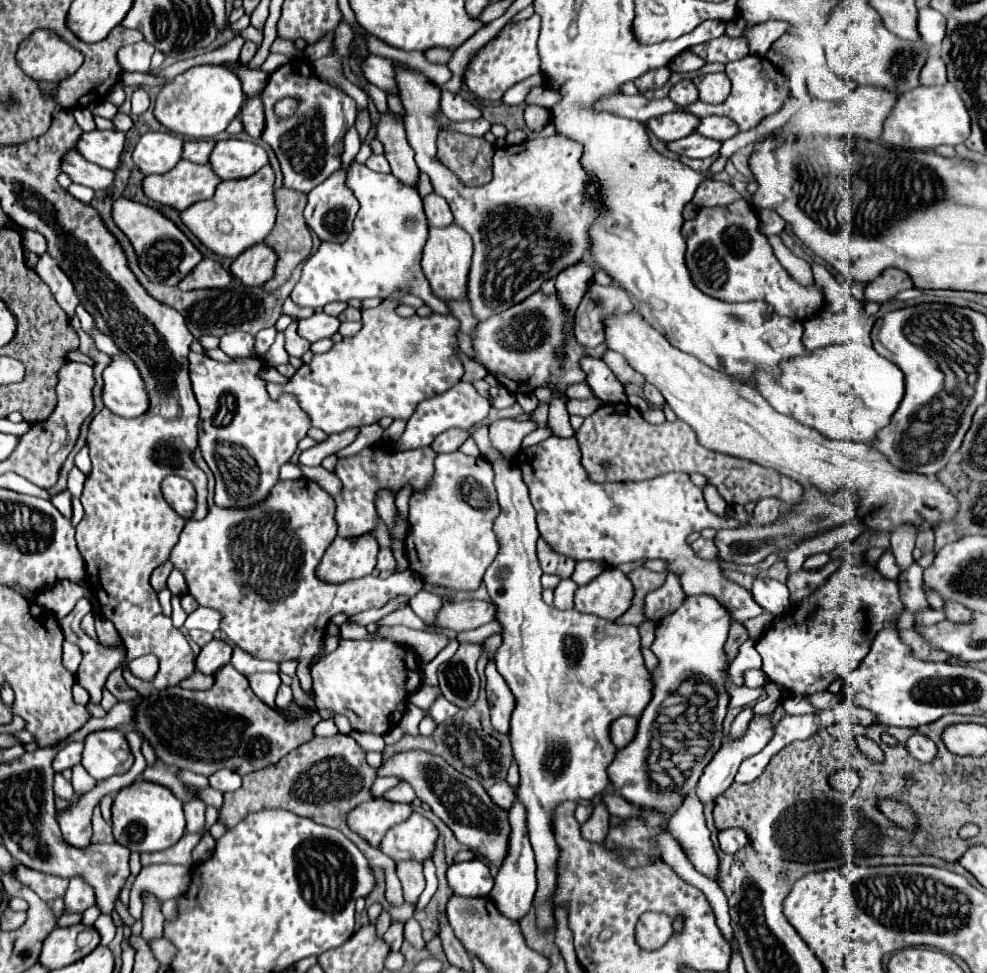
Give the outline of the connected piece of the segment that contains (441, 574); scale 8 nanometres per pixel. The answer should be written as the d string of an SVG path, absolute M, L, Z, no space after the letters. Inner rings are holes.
M461 451L441 453L435 459L433 483L427 491L413 493L409 499L409 533L405 551L411 571L425 583L455 591L477 591L485 569L499 553L493 521L499 515L493 469L487 459L469 457Z

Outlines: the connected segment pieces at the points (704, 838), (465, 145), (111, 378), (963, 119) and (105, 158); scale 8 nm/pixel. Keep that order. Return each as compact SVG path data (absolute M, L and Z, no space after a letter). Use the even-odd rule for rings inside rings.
M691 793L669 821L669 833L685 853L687 861L705 877L717 881L719 857L711 843L711 831L705 825L703 805Z
M441 129L437 135L437 159L467 187L479 187L491 181L493 145L483 137L471 137Z
M113 357L103 379L103 403L115 415L139 417L149 409L149 395L143 377L131 359Z
M951 83L935 87L919 85L915 91L907 91L907 95L899 97L885 121L881 141L889 147L929 151L939 145L959 145L969 137L969 131L969 113Z
M91 131L83 133L77 145L77 151L89 159L91 163L97 163L99 167L117 171L121 165L121 153L125 147L125 133L123 131Z

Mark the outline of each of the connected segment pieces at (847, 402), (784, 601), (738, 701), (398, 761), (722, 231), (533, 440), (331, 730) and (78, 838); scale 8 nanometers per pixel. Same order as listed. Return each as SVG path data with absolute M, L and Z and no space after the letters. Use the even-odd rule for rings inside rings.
M849 341L789 359L777 379L759 371L757 389L775 411L795 417L825 437L865 443L891 421L905 395L905 381L901 381L901 369L877 355L873 347Z
M757 577L755 583L753 583L753 589L751 589L755 601L765 609L769 611L773 617L781 615L783 611L789 609L789 589L785 583L779 583L771 577Z
M727 674L727 680L726 690L730 697L729 708L749 705L751 702L756 701L765 692L764 686L755 689L736 687L733 681L731 681L729 674Z
M421 749L395 753L377 769L377 777L399 777L407 781L415 789L415 795L423 803L427 803L431 811L455 833L457 841L487 855L491 863L501 867L503 857L507 853L507 841L509 841L507 811L499 809L489 799L489 795L485 793L479 781L461 775L443 757L431 755Z
M739 199L727 207L703 207L697 217L685 221L681 227L685 239L685 263L695 287L713 299L727 303L741 301L765 301L773 309L789 319L807 319L823 309L823 291L819 285L803 287L795 283L789 273L781 267L767 237L759 231L759 219L755 209ZM721 263L725 267L725 281L721 283Z
M541 427L541 431L531 431L525 439L523 439L523 447L531 447L537 445L539 441L545 441L547 437L551 437L551 431L547 427Z
M321 721L319 725L315 725L315 737L329 737L335 733L339 733L339 731L337 731L337 725L331 721Z
M132 730L125 737L135 759L133 766L129 773L125 773L121 777L111 777L111 779L99 783L93 791L85 793L83 799L77 799L71 805L71 809L63 811L57 817L57 823L61 827L61 835L63 835L65 843L71 843L73 847L87 847L91 843L91 813L93 813L93 807L109 791L117 793L119 789L131 785L147 767L146 760L141 752L142 739L140 735Z

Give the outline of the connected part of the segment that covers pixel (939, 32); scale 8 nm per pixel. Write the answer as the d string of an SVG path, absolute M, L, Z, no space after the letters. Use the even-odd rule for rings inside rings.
M931 7L919 9L917 29L921 33L921 39L927 45L941 45L941 41L945 37L945 19L939 11L935 11Z

